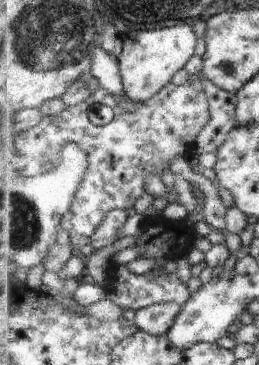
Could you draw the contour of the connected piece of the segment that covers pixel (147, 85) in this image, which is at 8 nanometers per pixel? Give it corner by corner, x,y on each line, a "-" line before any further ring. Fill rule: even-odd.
186,23
161,30
129,31
123,39
120,66
125,92
134,102
144,102
160,94
168,84
173,83
180,70
186,69
198,48
198,36
194,28

